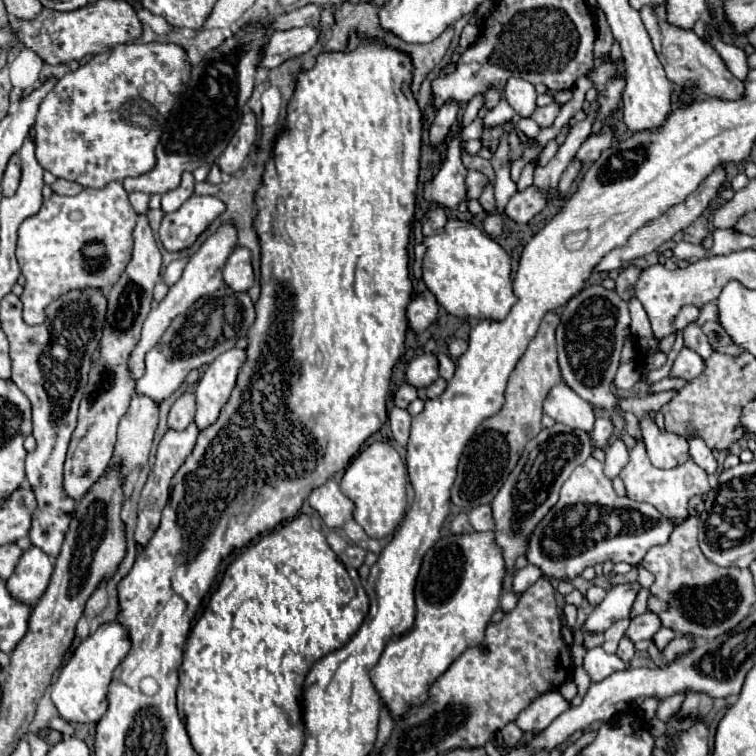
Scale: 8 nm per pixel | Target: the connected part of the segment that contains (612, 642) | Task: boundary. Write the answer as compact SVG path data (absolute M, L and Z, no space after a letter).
M621 619L617 623L613 623L607 631L605 631L605 643L603 643L603 649L607 653L615 653L617 651L617 645L625 633L625 629L629 627L629 619Z

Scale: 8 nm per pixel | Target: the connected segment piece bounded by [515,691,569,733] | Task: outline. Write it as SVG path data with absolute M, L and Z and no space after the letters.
M547 691L545 695L537 697L529 707L525 707L525 711L521 711L521 715L517 715L515 723L525 733L543 731L553 723L555 717L559 717L567 709L569 709L569 703L561 697L559 691Z

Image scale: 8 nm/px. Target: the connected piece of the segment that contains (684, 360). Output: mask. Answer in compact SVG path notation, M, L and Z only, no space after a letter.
M681 347L673 359L673 367L669 371L669 377L681 377L681 379L693 379L703 371L701 357L691 351L689 347Z

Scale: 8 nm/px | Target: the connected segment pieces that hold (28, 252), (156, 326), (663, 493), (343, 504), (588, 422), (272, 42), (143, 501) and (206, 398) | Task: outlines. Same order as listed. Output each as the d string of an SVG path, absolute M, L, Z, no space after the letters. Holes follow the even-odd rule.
M111 183L105 189L83 189L79 195L63 197L51 195L43 201L37 215L23 221L17 237L17 265L25 277L21 303L23 319L29 325L41 325L45 321L45 309L53 299L73 289L109 291L117 283L117 275L107 265L125 269L133 249L133 227L137 213L133 211L127 191L121 183ZM89 241L103 241L107 255L103 259L87 259L83 245Z
M231 221L221 223L221 225L217 227L217 231L215 231L213 235L209 235L207 241L199 247L199 251L189 259L189 263L187 263L187 267L185 267L181 279L169 289L167 297L165 297L155 309L151 309L151 313L147 315L147 319L145 319L145 323L143 323L141 341L137 343L137 347L133 349L131 359L129 359L129 369L131 369L131 373L133 373L135 379L139 379L139 377L143 375L143 371L145 371L145 353L157 343L157 339L161 339L165 327L169 327L169 323L171 323L177 315L185 313L201 295L211 295L213 291L217 291L219 287L223 287L221 269L223 269L227 257L233 253L235 247L237 247L237 227L235 227L235 223L231 223Z
M639 441L631 451L629 451L629 463L623 467L621 475L619 475L625 483L627 495L635 501L645 501L651 503L665 519L671 519L673 523L681 523L689 517L689 499L697 493L707 495L709 491L709 481L707 481L707 473L695 465L693 459L689 459L687 463L675 467L675 469L657 469L649 463L647 451L643 441Z
M327 479L321 487L313 489L307 503L321 515L323 523L333 529L343 527L343 523L351 519L355 507L353 501L341 493L335 479Z
M559 383L549 391L549 395L543 403L543 411L547 415L551 415L555 421L565 423L567 427L581 429L587 433L593 429L593 421L595 421L593 407L589 403L585 403L585 399L581 399L565 383Z
M305 25L305 27L287 29L287 31L273 31L265 47L261 67L275 69L283 61L307 53L317 43L319 33L321 33L319 25Z
M189 425L187 429L183 431L173 431L169 429L163 439L159 441L159 447L157 447L157 459L155 459L155 467L141 491L141 497L139 497L139 521L137 521L137 527L135 527L135 541L145 547L149 543L149 539L153 537L155 529L159 527L159 519L161 519L161 511L163 507L167 505L169 501L169 487L171 487L171 479L173 475L177 473L177 469L185 463L185 459L189 457L189 453L193 451L195 447L195 439L199 435L199 429L195 425Z
M229 349L229 351L221 353L203 371L199 385L195 389L195 397L197 397L195 425L199 429L205 429L207 425L215 423L221 407L227 403L227 399L235 387L235 379L237 379L237 373L243 363L245 363L245 351Z

